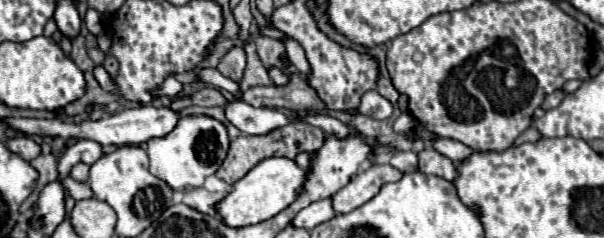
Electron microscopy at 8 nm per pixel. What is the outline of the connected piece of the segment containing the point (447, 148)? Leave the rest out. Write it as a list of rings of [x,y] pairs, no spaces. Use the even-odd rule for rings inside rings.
[[[437,138],[437,140],[433,140],[433,146],[435,146],[437,152],[449,156],[453,162],[467,160],[467,156],[475,154],[475,150],[467,148],[465,144],[459,144],[457,140],[449,140],[449,138]]]

